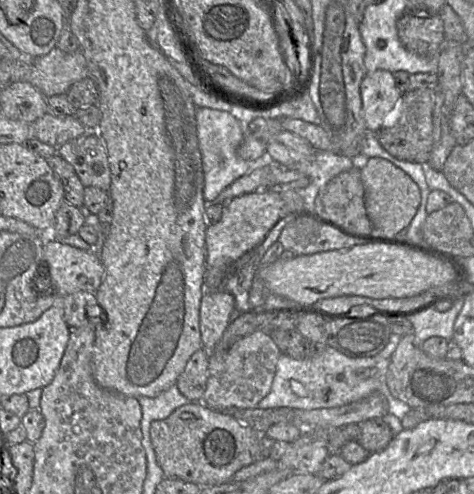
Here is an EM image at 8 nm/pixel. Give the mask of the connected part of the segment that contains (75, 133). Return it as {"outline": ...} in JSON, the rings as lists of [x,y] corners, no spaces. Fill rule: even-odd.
{"outline":[[[46,113],[31,123],[31,137],[55,148],[87,132],[74,115],[53,116]]]}

